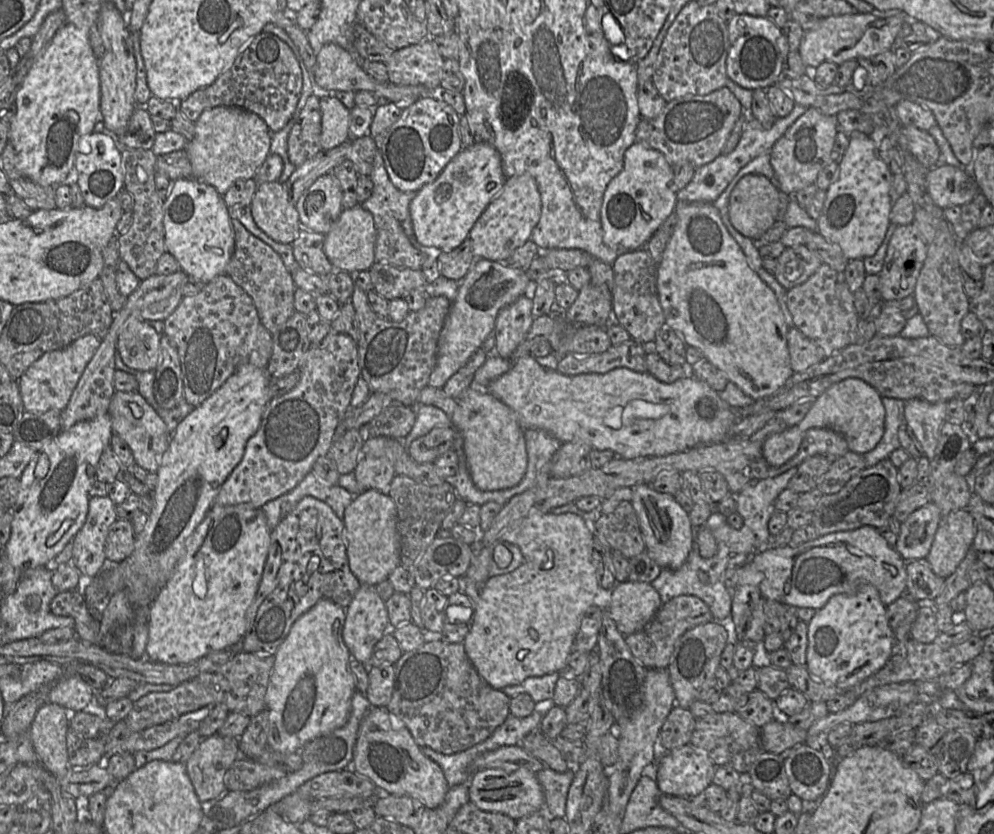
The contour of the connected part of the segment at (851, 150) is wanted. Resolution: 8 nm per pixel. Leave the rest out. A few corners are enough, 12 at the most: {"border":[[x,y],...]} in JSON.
{"border":[[854,131],[817,232],[848,260],[873,256],[890,222],[892,174]]}

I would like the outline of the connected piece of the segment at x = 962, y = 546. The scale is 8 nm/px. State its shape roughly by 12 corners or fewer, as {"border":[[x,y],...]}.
{"border":[[966,509],[943,516],[927,555],[933,572],[954,573],[978,527]]}

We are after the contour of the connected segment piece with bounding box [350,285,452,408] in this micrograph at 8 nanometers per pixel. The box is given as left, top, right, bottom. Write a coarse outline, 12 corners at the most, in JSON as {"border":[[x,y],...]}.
{"border":[[355,285],[358,362],[371,393],[416,408],[450,311],[445,296],[400,322]]}

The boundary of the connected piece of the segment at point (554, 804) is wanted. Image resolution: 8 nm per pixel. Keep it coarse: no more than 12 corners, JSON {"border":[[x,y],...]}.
{"border":[[576,769],[536,773],[549,818],[565,818]]}

